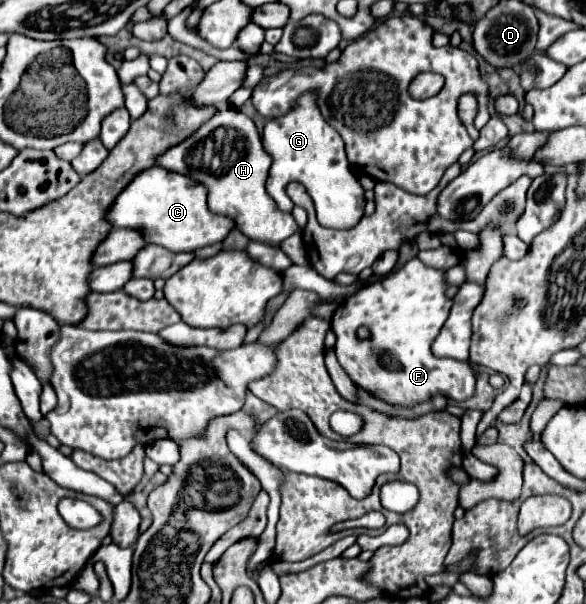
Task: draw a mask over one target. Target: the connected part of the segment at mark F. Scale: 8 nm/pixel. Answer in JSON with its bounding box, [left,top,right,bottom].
[332,258,476,408]

